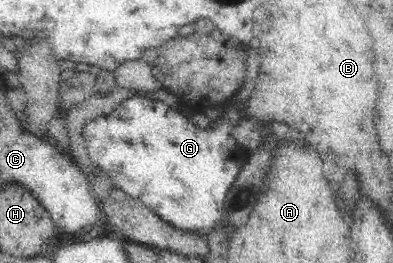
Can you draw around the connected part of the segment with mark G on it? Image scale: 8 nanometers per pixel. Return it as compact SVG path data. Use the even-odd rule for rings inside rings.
M133 96L121 102L109 116L87 122L81 136L85 139L91 160L101 172L107 172L115 188L141 201L153 214L175 229L199 235L207 240L219 224L231 231L225 198L243 167L243 162L239 160L239 145L233 137L233 128L243 118L237 105L238 103L231 102L225 106L214 127L203 129L195 127L191 121L185 119L177 106L169 107L162 101L152 100L151 97Z

